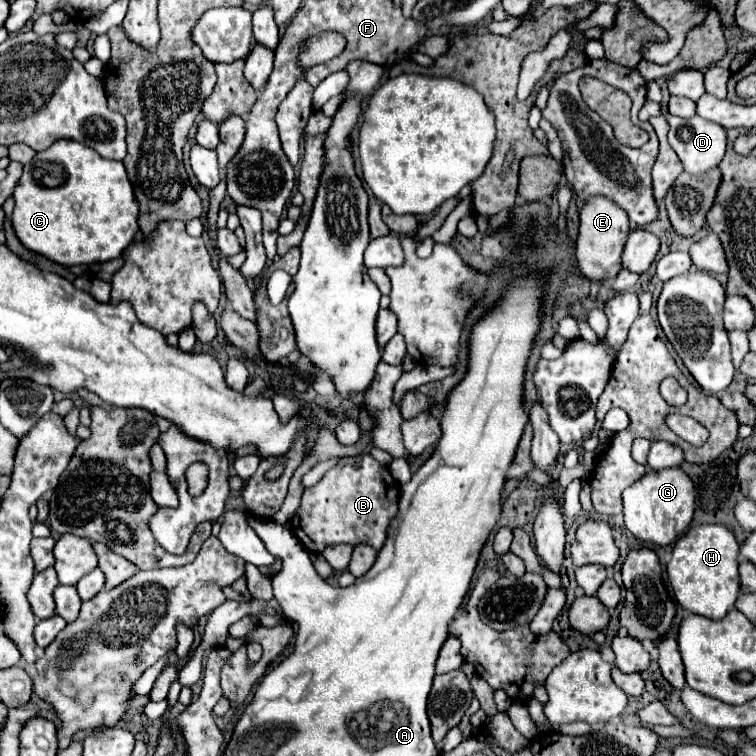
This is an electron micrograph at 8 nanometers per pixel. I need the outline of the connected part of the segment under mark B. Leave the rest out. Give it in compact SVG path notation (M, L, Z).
M370 454L342 458L316 486L302 492L300 508L296 510L290 528L310 552L322 552L326 546L340 542L352 546L368 544L380 550L386 540L388 522L398 510L398 490L400 488L388 468L380 466Z

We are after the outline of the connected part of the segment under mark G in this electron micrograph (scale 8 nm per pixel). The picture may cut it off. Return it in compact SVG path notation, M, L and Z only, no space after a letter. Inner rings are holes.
M668 468L660 472L648 472L636 484L624 492L624 520L626 528L640 540L666 546L682 536L694 514L696 492L690 476L682 468Z

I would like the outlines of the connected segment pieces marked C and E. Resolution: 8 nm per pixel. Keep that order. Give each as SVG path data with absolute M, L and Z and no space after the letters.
M56 140L48 150L38 152L34 160L24 166L24 174L18 180L12 196L16 206L10 220L18 240L28 250L42 254L62 266L114 260L138 232L138 204L134 200L132 184L126 176L124 164L118 160L106 160L76 140Z
M602 196L588 200L580 210L580 234L576 240L576 260L582 276L590 282L604 282L614 278L622 270L622 248L626 244L628 232L630 222L622 208Z

